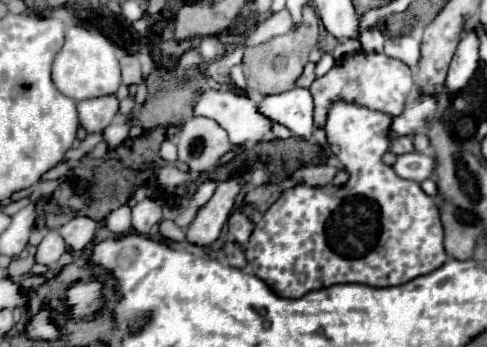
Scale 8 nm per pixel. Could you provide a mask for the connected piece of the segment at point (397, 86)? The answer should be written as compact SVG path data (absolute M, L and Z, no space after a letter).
M357 51L351 57L335 61L333 69L327 75L315 79L313 85L309 87L309 91L315 99L315 125L317 127L325 125L327 107L335 99L345 99L345 101L397 117L403 113L403 107L413 91L413 73L411 73L411 67L407 67L403 61L393 59L385 53Z

